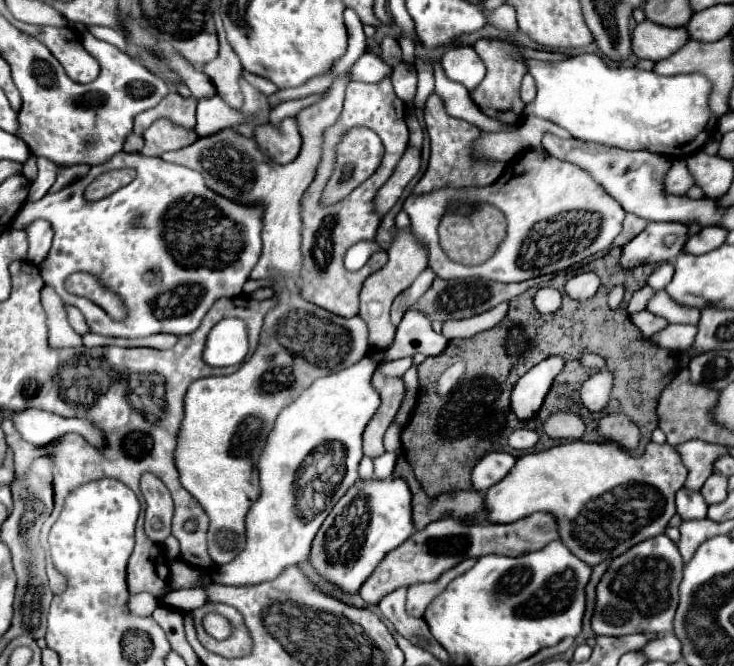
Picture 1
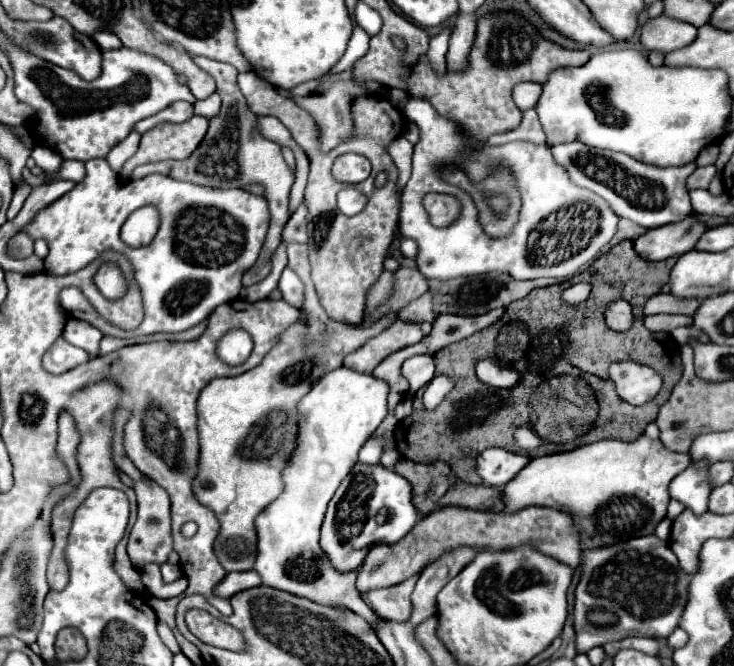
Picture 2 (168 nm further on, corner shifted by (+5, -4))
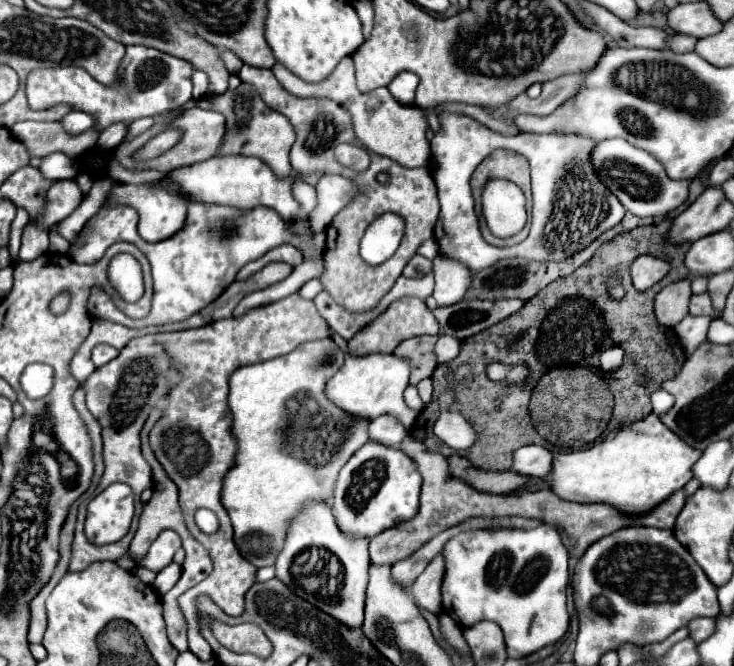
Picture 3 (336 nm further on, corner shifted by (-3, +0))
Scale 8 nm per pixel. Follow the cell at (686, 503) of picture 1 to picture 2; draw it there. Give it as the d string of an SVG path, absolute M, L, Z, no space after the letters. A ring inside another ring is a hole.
M704 463L688 467L670 485L670 497L680 501L694 515L702 515L708 509L710 491L712 489L708 485L708 469Z

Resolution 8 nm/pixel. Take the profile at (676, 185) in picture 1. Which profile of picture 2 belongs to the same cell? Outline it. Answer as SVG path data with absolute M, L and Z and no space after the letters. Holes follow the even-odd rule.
M708 165L708 167L698 167L686 181L686 187L692 191L692 189L708 189L712 177L718 173L718 169L714 165Z

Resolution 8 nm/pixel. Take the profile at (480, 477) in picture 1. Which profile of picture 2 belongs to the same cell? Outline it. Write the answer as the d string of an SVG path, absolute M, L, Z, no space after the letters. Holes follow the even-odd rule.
M486 449L476 459L476 473L488 487L504 487L530 459L506 449Z

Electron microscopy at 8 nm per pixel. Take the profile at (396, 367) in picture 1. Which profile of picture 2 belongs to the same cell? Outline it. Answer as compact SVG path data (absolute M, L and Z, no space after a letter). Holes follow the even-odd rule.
M416 355L402 363L402 375L410 381L410 391L416 393L434 377L434 359L432 355Z

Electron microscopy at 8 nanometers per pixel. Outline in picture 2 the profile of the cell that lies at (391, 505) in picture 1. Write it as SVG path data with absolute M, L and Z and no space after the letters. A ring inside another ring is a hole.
M358 463L334 493L320 531L320 547L338 573L360 571L364 559L376 543L394 545L416 523L418 511L412 505L412 487L398 473L382 465Z

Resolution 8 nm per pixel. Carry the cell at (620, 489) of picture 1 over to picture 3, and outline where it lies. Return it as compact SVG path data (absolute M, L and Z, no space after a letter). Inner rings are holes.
M652 413L620 431L608 433L604 441L588 449L556 453L548 485L566 501L610 503L622 513L640 515L682 489L692 479L692 465L700 455L702 451L686 445Z

